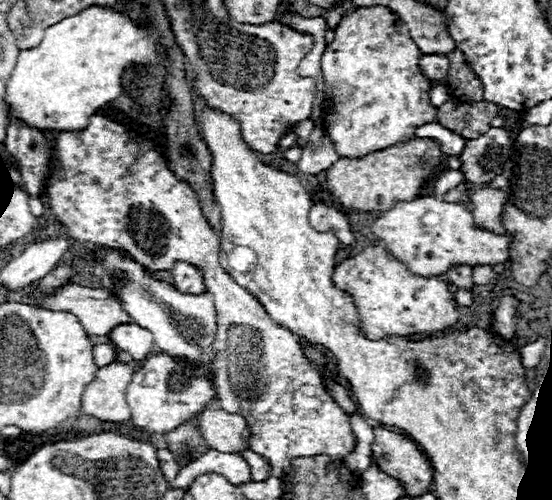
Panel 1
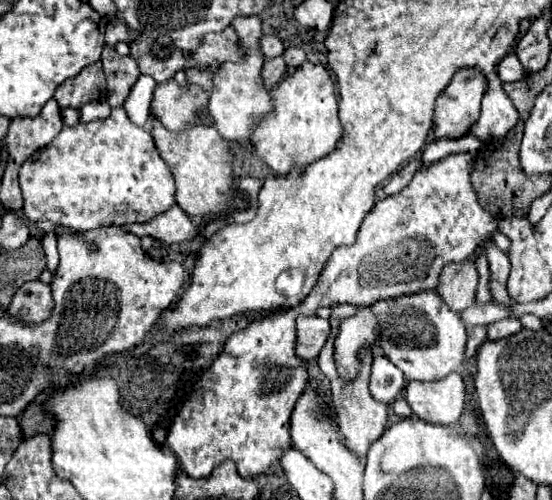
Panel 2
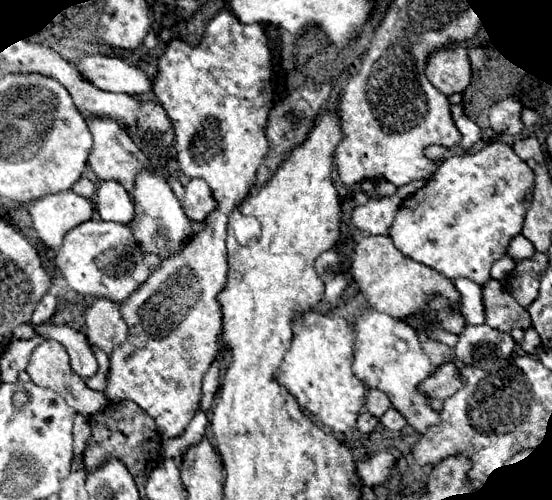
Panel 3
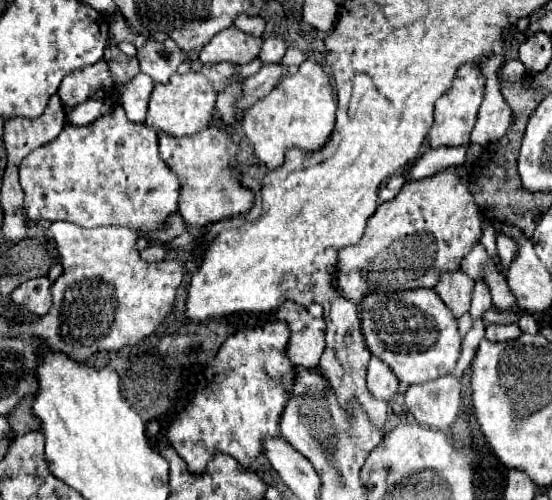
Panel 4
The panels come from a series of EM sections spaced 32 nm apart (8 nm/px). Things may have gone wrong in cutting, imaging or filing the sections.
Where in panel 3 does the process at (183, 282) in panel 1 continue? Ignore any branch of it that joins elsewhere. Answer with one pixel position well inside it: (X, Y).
(198, 202)

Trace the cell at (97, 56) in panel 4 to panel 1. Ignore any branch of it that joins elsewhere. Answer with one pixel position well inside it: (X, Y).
(526, 5)

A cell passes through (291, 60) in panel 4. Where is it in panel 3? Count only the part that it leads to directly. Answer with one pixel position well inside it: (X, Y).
(364, 422)

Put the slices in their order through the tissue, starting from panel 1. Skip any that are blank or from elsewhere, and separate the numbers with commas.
1, 3, 2, 4

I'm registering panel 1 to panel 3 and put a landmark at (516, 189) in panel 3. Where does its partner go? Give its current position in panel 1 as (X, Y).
(387, 29)

